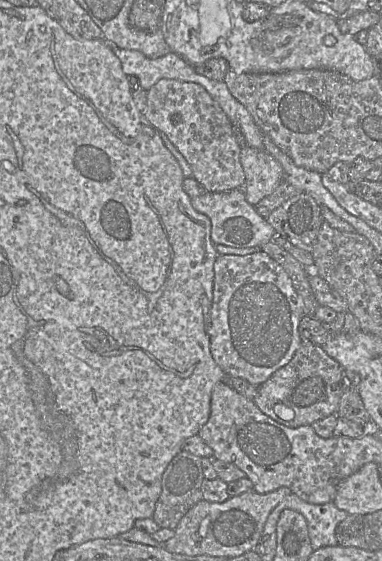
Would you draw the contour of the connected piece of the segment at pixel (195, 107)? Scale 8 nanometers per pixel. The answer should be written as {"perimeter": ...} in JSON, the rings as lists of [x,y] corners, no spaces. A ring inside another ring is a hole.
{"perimeter":[[[167,78],[160,79],[147,91],[147,104],[144,116],[155,129],[164,133],[183,155],[192,169],[193,178],[208,192],[243,189],[246,178],[240,160],[240,151],[241,147],[245,145],[244,137],[237,132],[220,105],[204,87],[193,82]]]}

